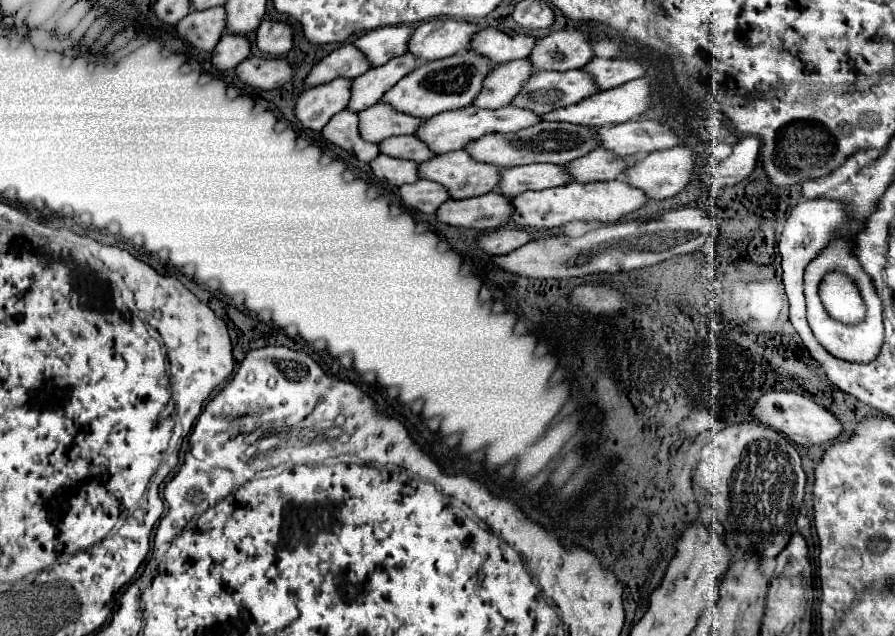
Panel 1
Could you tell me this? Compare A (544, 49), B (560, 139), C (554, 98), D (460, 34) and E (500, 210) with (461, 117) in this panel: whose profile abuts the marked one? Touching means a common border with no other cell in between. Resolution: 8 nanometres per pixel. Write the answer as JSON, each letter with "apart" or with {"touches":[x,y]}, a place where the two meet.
{"A":"apart","B":{"touches":[501,133]},"C":{"touches":[526,109]},"D":"apart","E":"apart"}

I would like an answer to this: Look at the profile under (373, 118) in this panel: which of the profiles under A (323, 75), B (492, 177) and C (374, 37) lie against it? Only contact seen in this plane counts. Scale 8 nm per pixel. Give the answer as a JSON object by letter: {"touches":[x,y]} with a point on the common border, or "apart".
{"A":"apart","B":"apart","C":"apart"}

